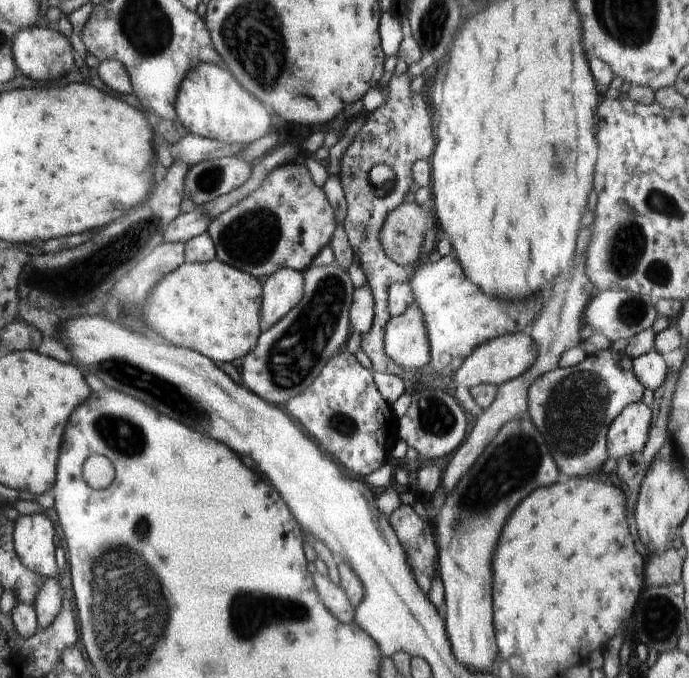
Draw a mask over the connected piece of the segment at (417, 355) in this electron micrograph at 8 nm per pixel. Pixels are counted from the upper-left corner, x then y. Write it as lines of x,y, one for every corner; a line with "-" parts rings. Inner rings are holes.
419,306
408,307
385,326
385,353
404,371
416,371
431,361
428,333

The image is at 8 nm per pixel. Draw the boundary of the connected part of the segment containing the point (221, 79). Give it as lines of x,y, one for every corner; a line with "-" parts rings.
201,62
190,69
177,88
177,120
190,133
233,145
249,145
270,131
272,112
266,112
230,74
214,63

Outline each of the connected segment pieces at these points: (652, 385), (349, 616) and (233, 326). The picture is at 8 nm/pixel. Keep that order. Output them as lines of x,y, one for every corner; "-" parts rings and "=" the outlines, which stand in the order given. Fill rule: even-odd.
654,347
633,359
631,369
636,380
652,391
664,382
667,375
665,360
=
317,572
312,575
319,599
325,604
328,612
337,618
340,624
353,622
355,609
349,603
344,589
325,575
=
218,259
207,263
185,261
167,274
153,291
140,314
150,330
179,347
199,352
217,365
242,360
254,350
263,329
263,286
255,276

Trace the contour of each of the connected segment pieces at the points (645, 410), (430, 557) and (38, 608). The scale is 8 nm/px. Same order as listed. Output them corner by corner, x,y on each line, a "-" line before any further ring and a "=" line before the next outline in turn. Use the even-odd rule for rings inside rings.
642,400
625,406
611,422
607,432
609,457
618,460
632,452
650,450
648,433
651,422
651,407
=
400,505
389,516
390,525
405,548
408,566
411,566
418,586
426,594
437,574
437,541
430,522
418,516
411,506
=
44,579
36,595
33,605
37,618
38,631
43,631
52,626
54,619
59,613
64,591
60,583
52,579

